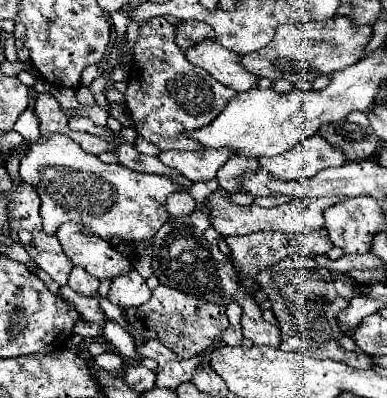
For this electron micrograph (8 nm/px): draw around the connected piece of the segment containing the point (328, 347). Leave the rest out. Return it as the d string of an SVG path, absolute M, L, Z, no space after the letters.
M285 258L277 262L275 266L269 266L259 274L257 278L261 290L271 300L271 310L279 322L281 328L281 350L295 350L295 352L307 352L313 358L319 360L339 360L353 368L371 368L371 358L367 354L355 354L347 352L337 344L337 332L341 332L337 316L341 310L349 306L345 298L341 298L335 292L335 282L331 278L331 272L317 266L311 258Z

